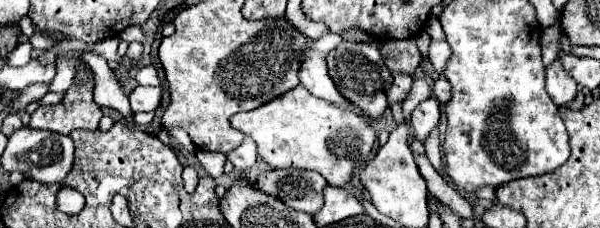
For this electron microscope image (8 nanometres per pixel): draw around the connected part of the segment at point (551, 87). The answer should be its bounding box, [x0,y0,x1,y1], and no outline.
[545,61,577,107]

